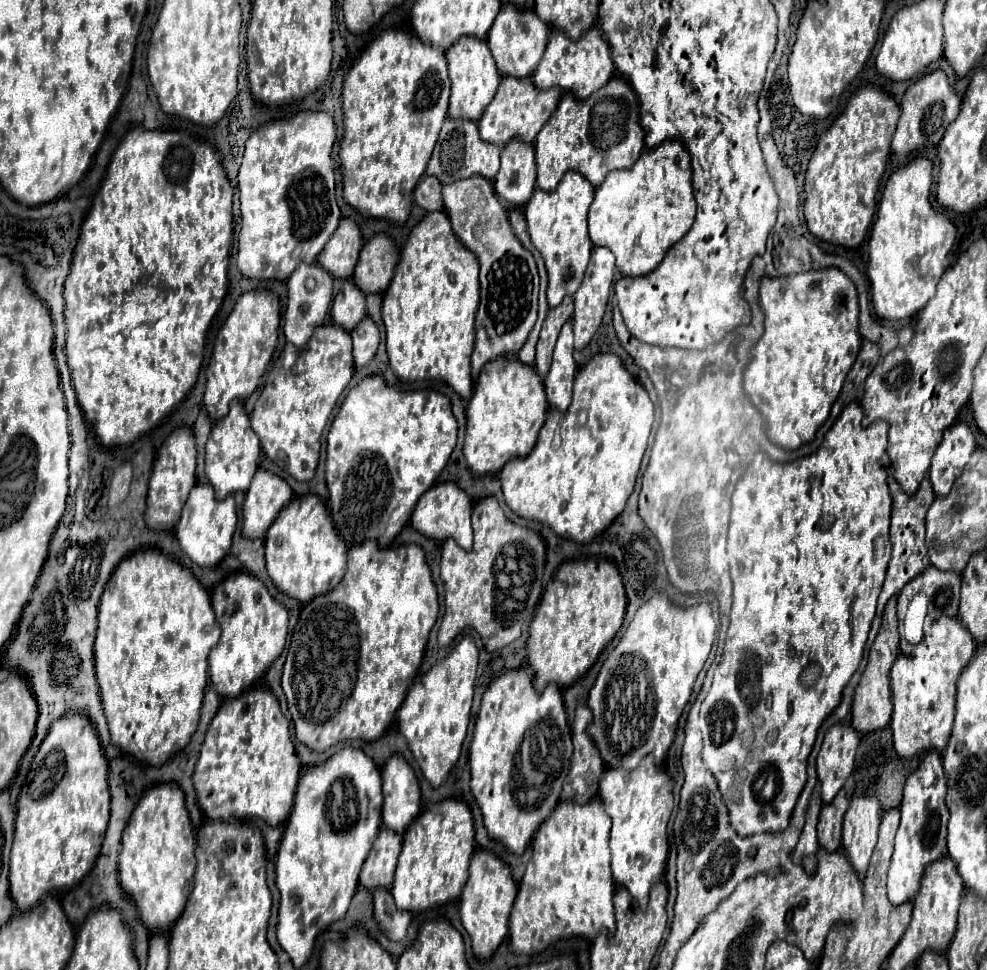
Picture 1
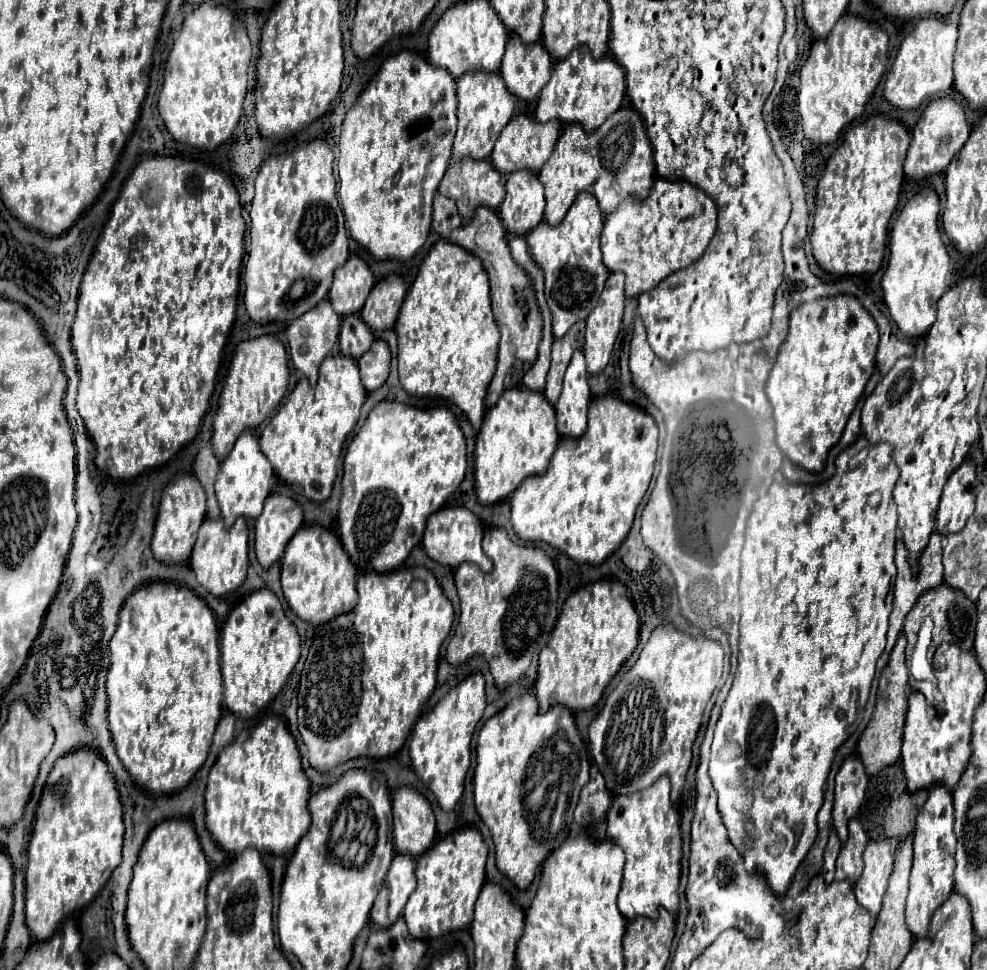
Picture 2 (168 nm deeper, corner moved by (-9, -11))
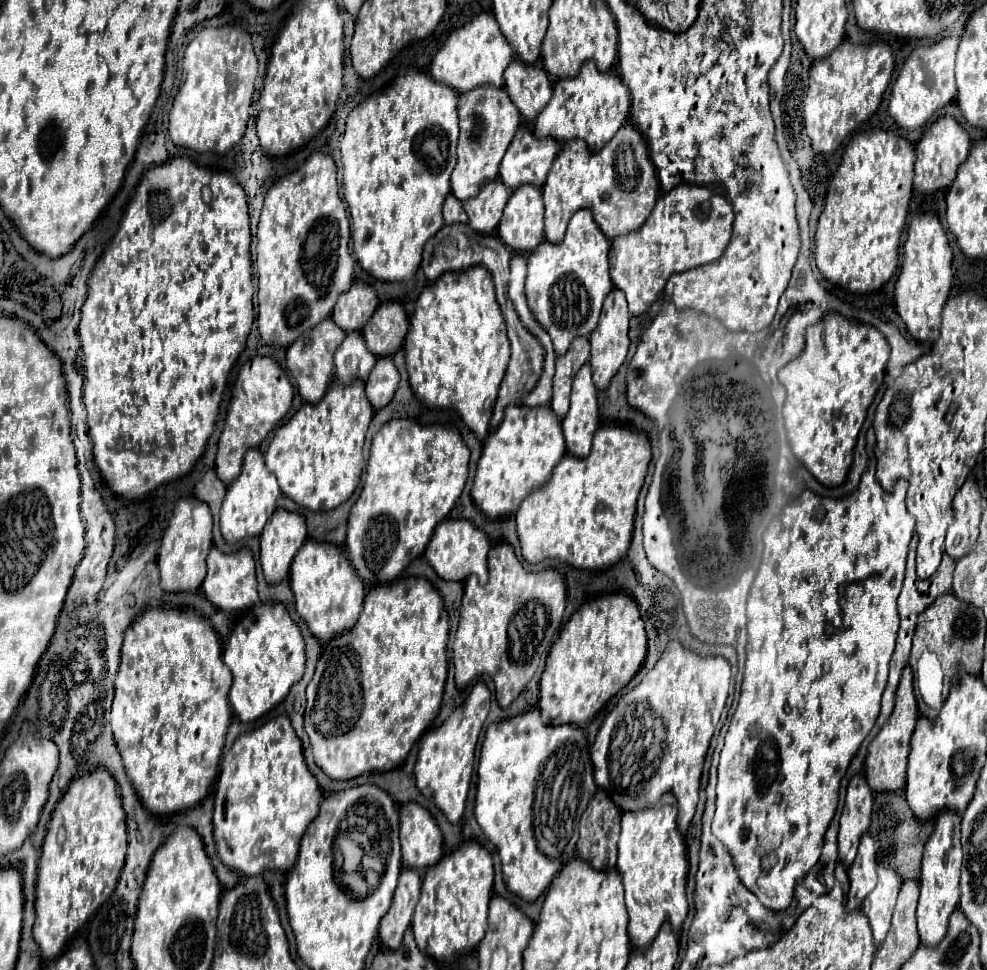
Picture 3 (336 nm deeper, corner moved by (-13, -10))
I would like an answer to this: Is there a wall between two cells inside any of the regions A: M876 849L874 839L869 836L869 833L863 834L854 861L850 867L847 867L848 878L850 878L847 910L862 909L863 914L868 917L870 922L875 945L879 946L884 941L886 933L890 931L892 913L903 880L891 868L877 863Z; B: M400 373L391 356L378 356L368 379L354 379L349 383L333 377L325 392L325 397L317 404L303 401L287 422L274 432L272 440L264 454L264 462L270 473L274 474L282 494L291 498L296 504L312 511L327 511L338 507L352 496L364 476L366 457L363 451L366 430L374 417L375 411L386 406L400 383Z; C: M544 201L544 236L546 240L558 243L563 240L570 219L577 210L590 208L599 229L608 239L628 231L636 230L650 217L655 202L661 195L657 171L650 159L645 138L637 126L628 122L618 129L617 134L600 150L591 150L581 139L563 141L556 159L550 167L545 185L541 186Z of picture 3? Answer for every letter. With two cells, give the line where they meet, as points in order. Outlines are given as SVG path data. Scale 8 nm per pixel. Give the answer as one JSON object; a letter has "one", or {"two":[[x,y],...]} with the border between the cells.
{"A":{"two":[[877,863],[875,885],[863,898],[861,908]]},"B":{"two":[[365,381],[365,396],[375,410]]},"C":"one"}

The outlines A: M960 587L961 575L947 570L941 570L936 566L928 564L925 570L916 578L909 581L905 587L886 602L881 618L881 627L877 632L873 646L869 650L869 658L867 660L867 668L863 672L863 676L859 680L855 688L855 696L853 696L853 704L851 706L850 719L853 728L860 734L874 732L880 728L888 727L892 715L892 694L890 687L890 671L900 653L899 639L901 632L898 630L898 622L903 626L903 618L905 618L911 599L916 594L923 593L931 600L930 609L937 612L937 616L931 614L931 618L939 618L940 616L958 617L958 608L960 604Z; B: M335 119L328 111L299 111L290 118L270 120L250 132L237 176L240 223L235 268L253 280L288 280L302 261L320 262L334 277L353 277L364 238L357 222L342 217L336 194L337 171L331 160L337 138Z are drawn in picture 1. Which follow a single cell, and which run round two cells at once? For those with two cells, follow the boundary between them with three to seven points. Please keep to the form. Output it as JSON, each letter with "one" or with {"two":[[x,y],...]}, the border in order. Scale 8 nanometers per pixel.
{"A":{"two":[[898,593],[895,606],[898,621]]},"B":{"two":[[341,216],[336,228],[317,254],[316,260]]}}

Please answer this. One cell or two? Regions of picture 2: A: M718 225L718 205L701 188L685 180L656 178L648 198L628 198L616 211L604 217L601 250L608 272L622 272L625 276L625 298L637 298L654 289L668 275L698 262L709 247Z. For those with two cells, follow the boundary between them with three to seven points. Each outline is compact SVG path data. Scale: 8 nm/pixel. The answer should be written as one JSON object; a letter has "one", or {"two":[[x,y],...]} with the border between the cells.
{"A":"one"}

